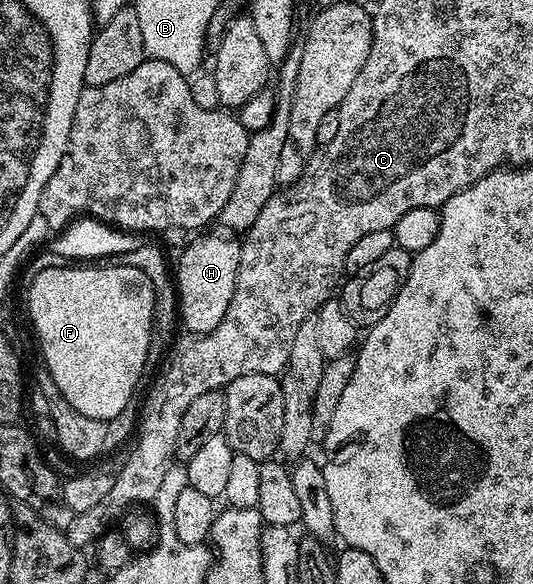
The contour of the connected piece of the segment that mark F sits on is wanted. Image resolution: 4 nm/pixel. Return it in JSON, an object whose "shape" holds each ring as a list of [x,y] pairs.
{"shape":[[[58,264],[62,266],[48,266],[45,270],[40,270],[32,278],[32,283],[28,286],[28,314],[32,317],[32,326],[36,329],[36,338],[40,341],[40,354],[44,357],[43,369],[50,372],[54,384],[58,384],[58,392],[70,404],[70,408],[78,408],[82,416],[90,416],[94,420],[110,421],[122,408],[126,408],[128,402],[133,401],[132,393],[136,390],[136,385],[140,382],[140,377],[146,374],[144,365],[146,364],[147,349],[150,347],[151,318],[154,312],[155,292],[153,284],[146,274],[134,267],[110,267],[96,268],[93,264]]]}

